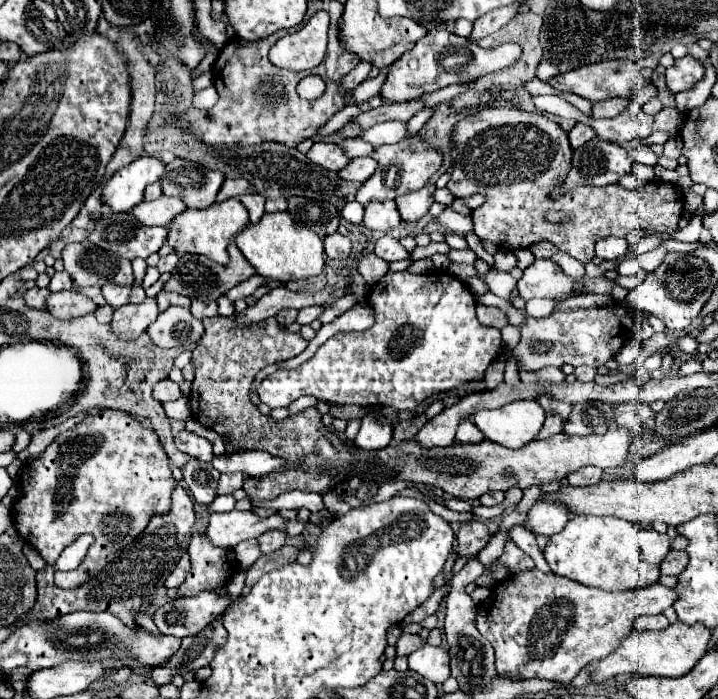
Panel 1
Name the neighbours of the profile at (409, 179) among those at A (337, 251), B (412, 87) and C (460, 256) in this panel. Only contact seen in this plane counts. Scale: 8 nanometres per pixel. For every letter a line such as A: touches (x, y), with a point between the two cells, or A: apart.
A: apart
B: apart
C: apart

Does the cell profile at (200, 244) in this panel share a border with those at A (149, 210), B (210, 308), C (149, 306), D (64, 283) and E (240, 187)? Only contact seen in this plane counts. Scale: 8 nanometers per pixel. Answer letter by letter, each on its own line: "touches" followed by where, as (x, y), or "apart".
A: touches (175, 216)
B: apart
C: apart
D: apart
E: touches (227, 198)

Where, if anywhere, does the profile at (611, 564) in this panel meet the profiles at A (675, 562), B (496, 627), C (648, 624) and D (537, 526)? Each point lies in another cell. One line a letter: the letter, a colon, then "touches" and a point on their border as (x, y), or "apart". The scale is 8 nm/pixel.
A: touches (662, 560)
B: touches (599, 588)
C: apart
D: touches (562, 529)

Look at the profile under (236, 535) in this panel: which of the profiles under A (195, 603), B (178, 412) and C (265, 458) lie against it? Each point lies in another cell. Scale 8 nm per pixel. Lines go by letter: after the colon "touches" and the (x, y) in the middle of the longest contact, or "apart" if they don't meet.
A: apart
B: apart
C: apart

